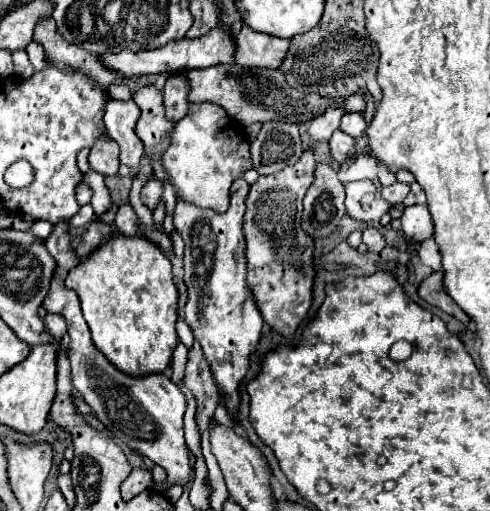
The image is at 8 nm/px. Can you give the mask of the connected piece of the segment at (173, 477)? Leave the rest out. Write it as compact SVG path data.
M57 223L49 239L45 241L45 247L57 261L57 271L51 281L49 295L45 297L43 305L51 313L61 313L67 321L67 333L69 333L69 347L67 357L71 363L71 383L77 389L77 393L85 399L85 403L93 409L93 415L129 449L139 451L141 455L149 457L157 465L161 465L167 471L169 483L185 485L189 481L189 459L187 459L187 447L183 439L183 413L185 413L185 395L181 389L163 373L161 375L145 375L145 379L137 379L131 375L125 375L123 371L117 371L109 359L105 359L103 353L93 345L89 327L83 319L81 301L74 290L65 289L63 281L71 267L79 263L75 251L69 245L69 227L67 223Z

